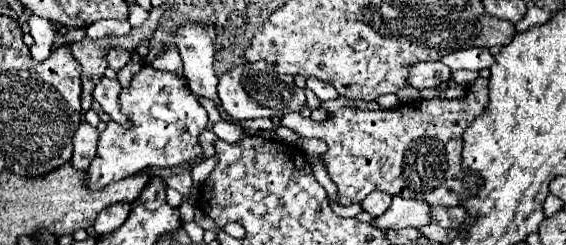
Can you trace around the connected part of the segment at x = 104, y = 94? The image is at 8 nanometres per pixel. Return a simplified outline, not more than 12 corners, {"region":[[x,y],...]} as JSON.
{"region":[[102,78],[96,84],[94,100],[110,120],[130,128],[120,112],[120,82]]}

